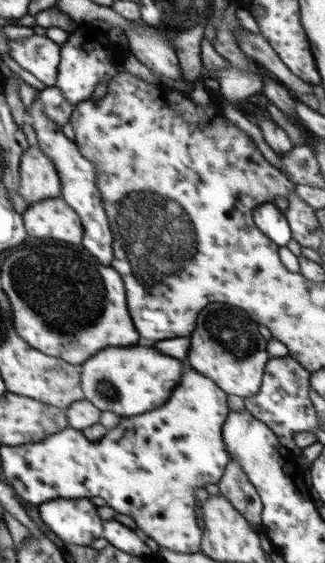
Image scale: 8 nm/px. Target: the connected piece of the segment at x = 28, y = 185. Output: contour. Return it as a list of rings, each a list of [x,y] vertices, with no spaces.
[[[29,147],[21,156],[17,193],[28,205],[61,196],[61,180],[53,162],[39,149]]]

